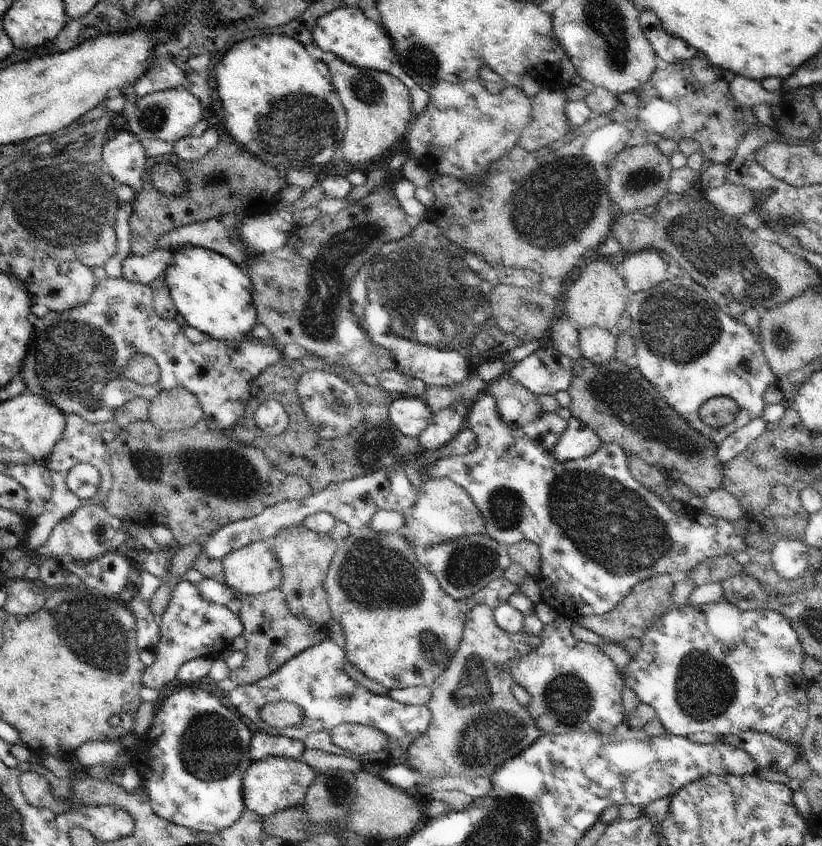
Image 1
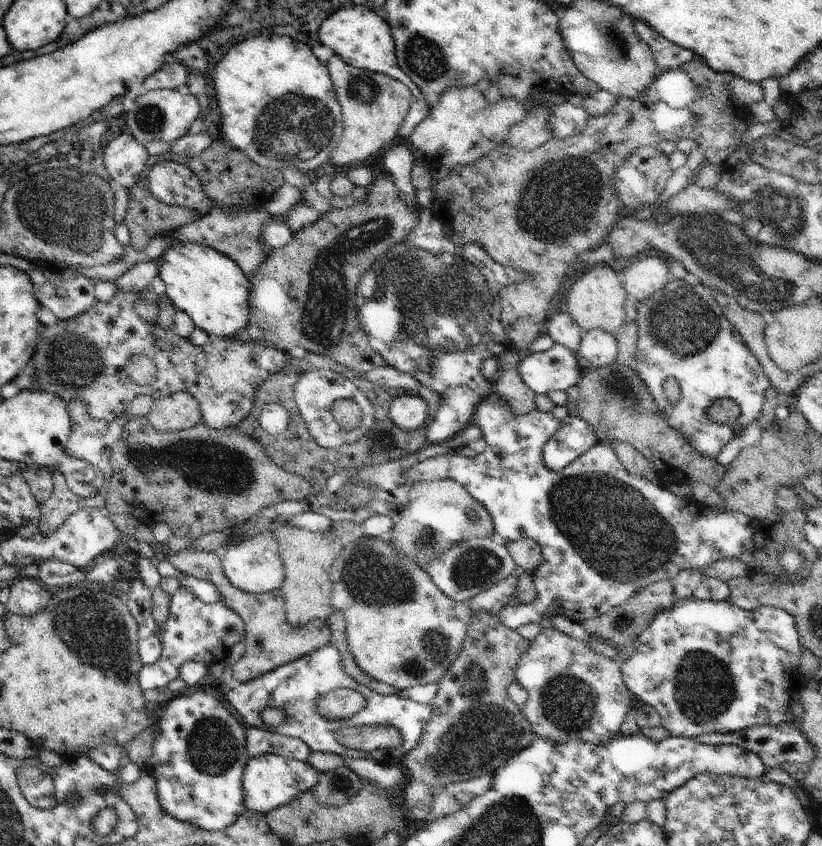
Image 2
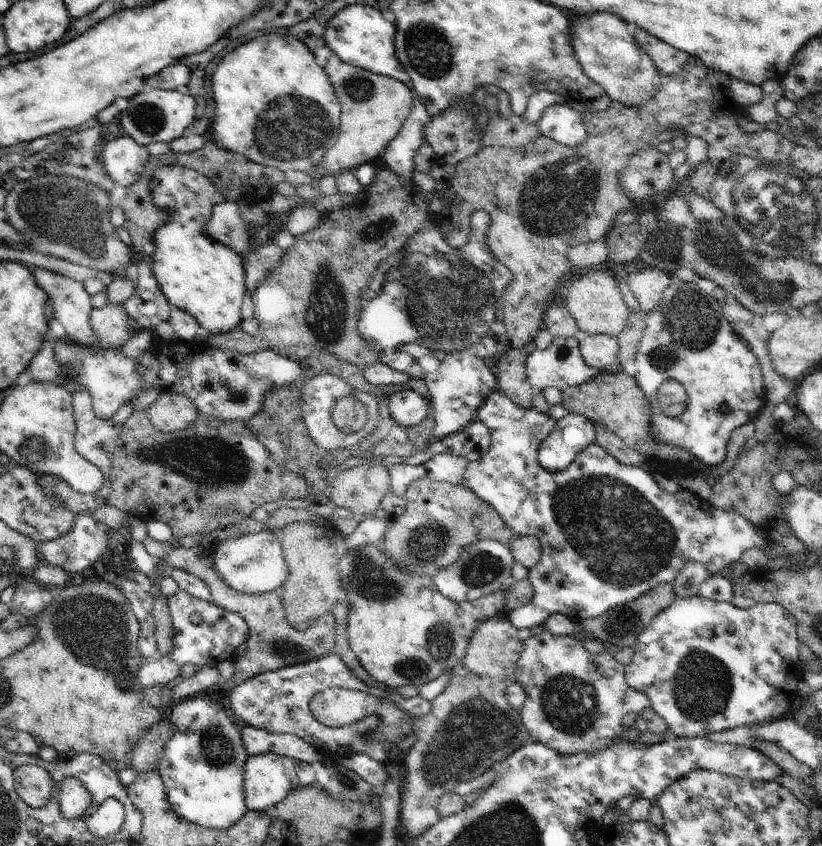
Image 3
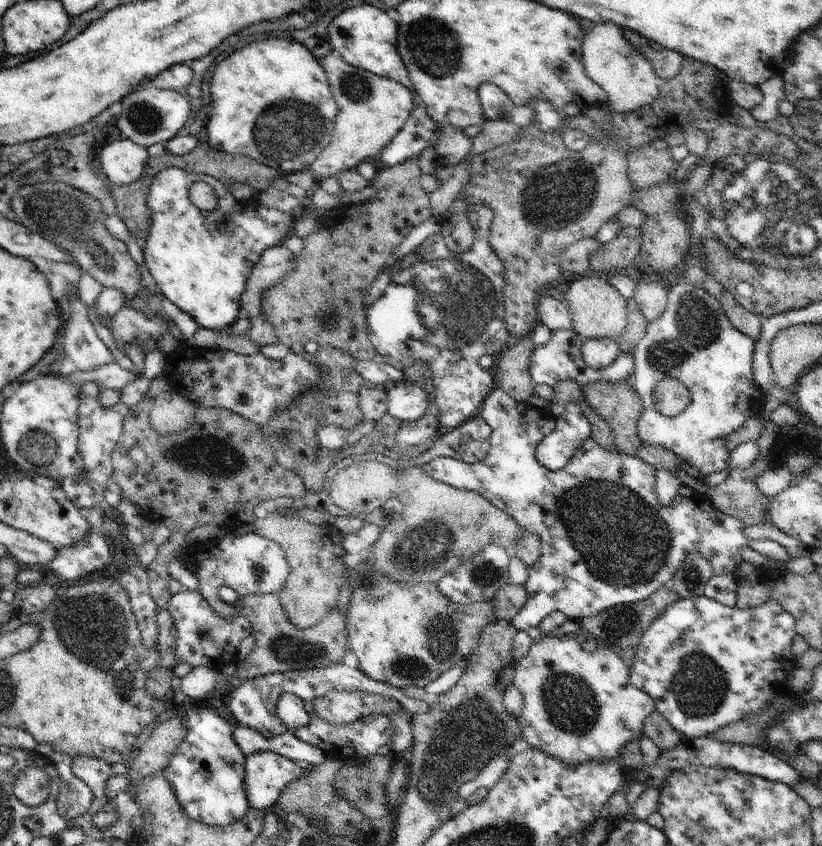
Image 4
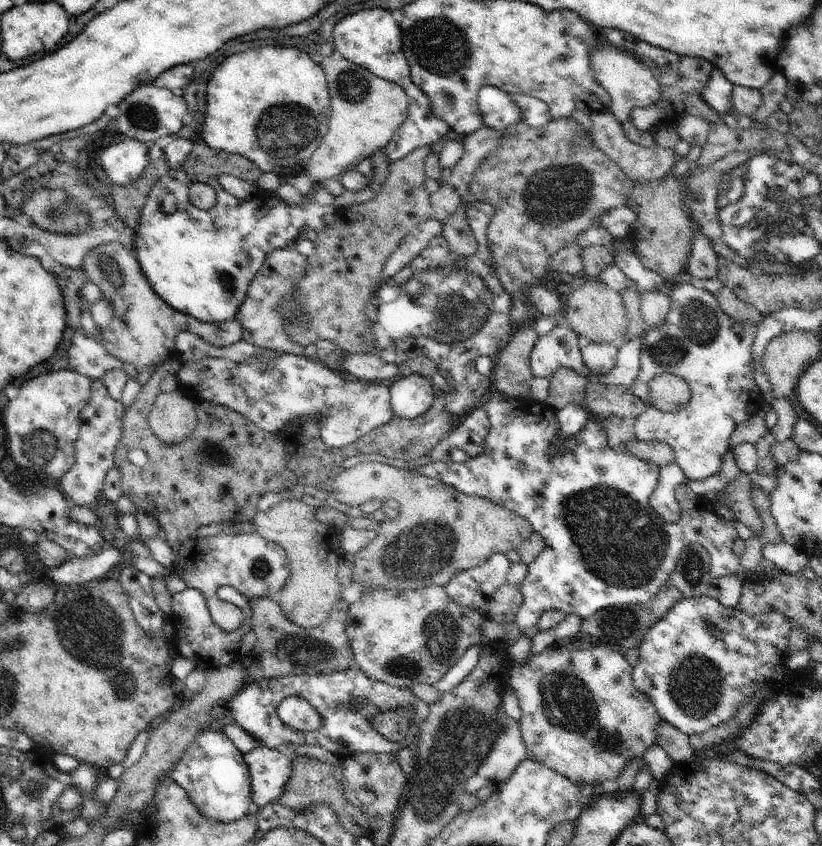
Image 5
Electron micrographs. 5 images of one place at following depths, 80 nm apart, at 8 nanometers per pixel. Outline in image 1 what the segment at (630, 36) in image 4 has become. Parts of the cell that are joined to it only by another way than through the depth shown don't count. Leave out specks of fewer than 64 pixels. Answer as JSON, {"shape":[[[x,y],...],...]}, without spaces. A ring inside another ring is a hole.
{"shape":[[[642,11],[639,21],[644,36],[651,42],[654,52],[660,60],[671,65],[696,56],[697,49],[694,50],[683,40],[676,40],[674,36],[670,36],[665,30],[662,30],[655,12]]]}

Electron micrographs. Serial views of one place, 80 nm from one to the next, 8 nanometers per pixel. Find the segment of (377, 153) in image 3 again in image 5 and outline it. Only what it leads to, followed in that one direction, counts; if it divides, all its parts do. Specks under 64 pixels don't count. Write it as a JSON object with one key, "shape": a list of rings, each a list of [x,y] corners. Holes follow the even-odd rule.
{"shape":[[[336,53],[321,62],[331,100],[329,129],[320,146],[305,166],[305,174],[315,183],[340,178],[347,170],[371,157],[392,140],[396,129],[406,120],[409,98],[398,84],[374,76],[368,69]]]}

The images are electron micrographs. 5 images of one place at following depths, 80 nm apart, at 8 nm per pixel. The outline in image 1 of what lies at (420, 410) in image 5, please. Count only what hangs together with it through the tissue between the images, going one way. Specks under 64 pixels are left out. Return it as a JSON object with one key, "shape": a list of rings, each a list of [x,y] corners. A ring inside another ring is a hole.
{"shape":[[[403,396],[389,406],[392,424],[407,437],[419,437],[430,422],[431,410],[423,398]]]}

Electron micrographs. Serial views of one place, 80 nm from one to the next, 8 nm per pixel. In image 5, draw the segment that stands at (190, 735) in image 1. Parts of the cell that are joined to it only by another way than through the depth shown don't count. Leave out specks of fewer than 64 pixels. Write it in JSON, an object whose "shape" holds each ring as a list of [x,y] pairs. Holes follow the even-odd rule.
{"shape":[[[209,726],[184,751],[169,777],[184,788],[203,815],[230,822],[254,807],[251,776],[243,755],[221,729],[213,732]]]}

